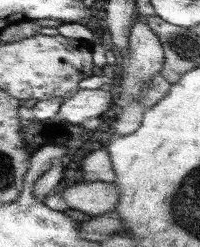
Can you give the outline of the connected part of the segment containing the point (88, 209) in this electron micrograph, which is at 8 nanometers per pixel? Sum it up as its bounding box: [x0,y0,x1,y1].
[61,181,120,216]

